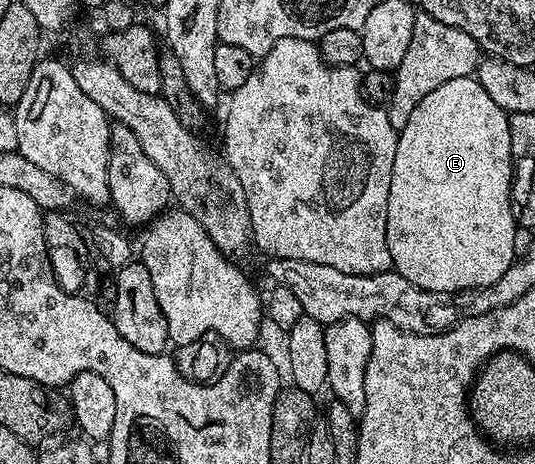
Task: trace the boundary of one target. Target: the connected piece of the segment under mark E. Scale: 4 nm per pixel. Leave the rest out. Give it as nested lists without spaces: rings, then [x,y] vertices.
[[[475,76],[462,79],[450,79],[442,87],[434,87],[422,103],[414,107],[414,115],[406,119],[406,127],[398,130],[396,150],[394,151],[394,171],[390,175],[390,195],[388,196],[388,214],[386,215],[386,243],[390,247],[392,269],[401,273],[410,283],[435,293],[460,293],[464,289],[490,287],[517,260],[516,233],[518,226],[512,214],[512,152],[510,151],[509,114],[504,112],[476,80]]]

